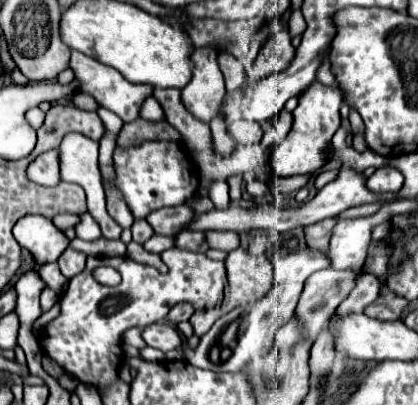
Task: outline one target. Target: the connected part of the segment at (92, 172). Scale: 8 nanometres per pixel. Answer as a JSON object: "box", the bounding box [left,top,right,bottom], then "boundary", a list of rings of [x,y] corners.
{"box":[59,133,121,239],"boundary":[[[69,133],[65,135],[65,139],[59,145],[59,163],[61,163],[61,179],[63,181],[73,181],[79,183],[85,193],[87,193],[87,209],[91,213],[91,217],[99,223],[103,237],[105,239],[119,239],[121,235],[121,227],[113,221],[113,217],[107,213],[105,209],[105,191],[101,185],[101,173],[99,173],[99,163],[97,163],[97,151],[99,151],[99,143],[89,141],[89,137],[81,135],[81,133]]]}

